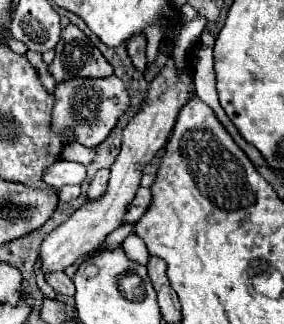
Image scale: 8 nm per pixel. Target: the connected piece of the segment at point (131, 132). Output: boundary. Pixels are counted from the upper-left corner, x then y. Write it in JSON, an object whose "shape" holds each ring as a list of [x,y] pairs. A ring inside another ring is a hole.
{"shape":[[[169,58],[163,72],[151,82],[143,108],[123,128],[123,146],[121,146],[119,158],[111,166],[111,178],[109,178],[107,192],[103,196],[99,196],[97,200],[87,200],[69,220],[65,220],[61,226],[57,226],[53,232],[49,232],[47,238],[43,240],[41,250],[39,250],[39,254],[43,258],[43,268],[41,268],[43,272],[65,270],[77,258],[101,248],[105,238],[123,224],[123,218],[129,210],[129,204],[133,202],[135,192],[139,190],[145,166],[151,164],[151,160],[157,156],[157,152],[167,144],[167,138],[175,126],[177,114],[179,114],[181,106],[189,100],[191,78],[193,78],[191,64],[187,64],[185,74],[179,76],[175,70],[173,58]]]}

